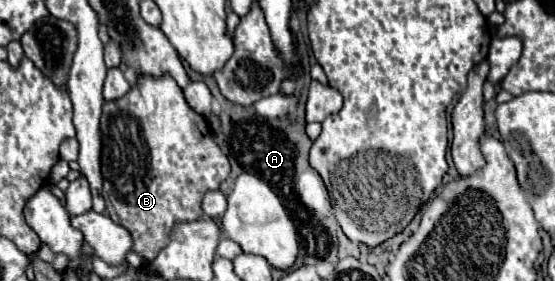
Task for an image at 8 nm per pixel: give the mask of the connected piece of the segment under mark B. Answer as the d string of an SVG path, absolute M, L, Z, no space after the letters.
M141 74L131 90L121 96L121 100L105 102L101 114L101 140L101 174L107 214L113 222L131 232L133 250L147 262L151 262L157 252L169 244L169 232L177 222L193 222L203 218L201 200L205 192L217 190L229 176L229 160L215 144L209 122L189 108L183 98L183 90L169 74L159 78Z

